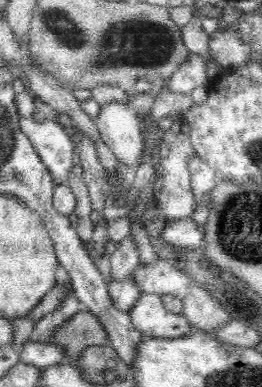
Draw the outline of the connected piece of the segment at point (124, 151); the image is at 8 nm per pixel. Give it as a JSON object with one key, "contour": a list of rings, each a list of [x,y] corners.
{"contour":[[[114,101],[102,105],[94,122],[100,138],[117,155],[120,164],[141,163],[145,149],[143,131],[146,125],[127,103]]]}

